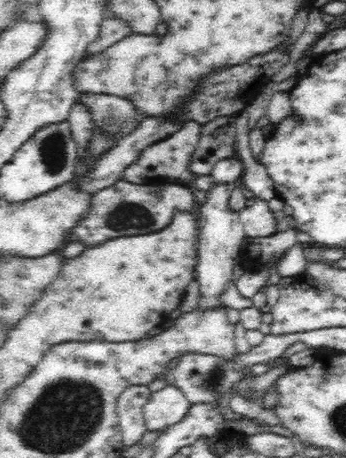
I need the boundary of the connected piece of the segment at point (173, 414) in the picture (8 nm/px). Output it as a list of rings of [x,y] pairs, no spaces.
[[[165,385],[163,389],[151,392],[149,401],[144,405],[143,418],[148,431],[165,431],[167,427],[181,422],[190,410],[191,402],[176,385]]]

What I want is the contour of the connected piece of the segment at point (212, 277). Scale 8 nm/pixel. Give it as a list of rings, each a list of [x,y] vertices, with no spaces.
[[[214,182],[212,188],[206,192],[204,204],[197,205],[198,240],[195,280],[200,288],[200,302],[197,308],[200,311],[220,309],[223,307],[222,294],[233,280],[235,261],[241,258],[242,240],[246,239],[246,231],[239,221],[239,213],[228,206],[230,193],[237,187],[236,183]]]

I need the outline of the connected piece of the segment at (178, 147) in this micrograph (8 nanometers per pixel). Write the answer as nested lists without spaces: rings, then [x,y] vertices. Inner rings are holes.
[[[188,120],[178,132],[144,148],[139,159],[123,170],[123,179],[132,184],[144,184],[154,178],[167,178],[171,183],[191,186],[196,174],[190,171],[190,160],[196,150],[196,144],[200,142],[200,132],[201,125]]]

